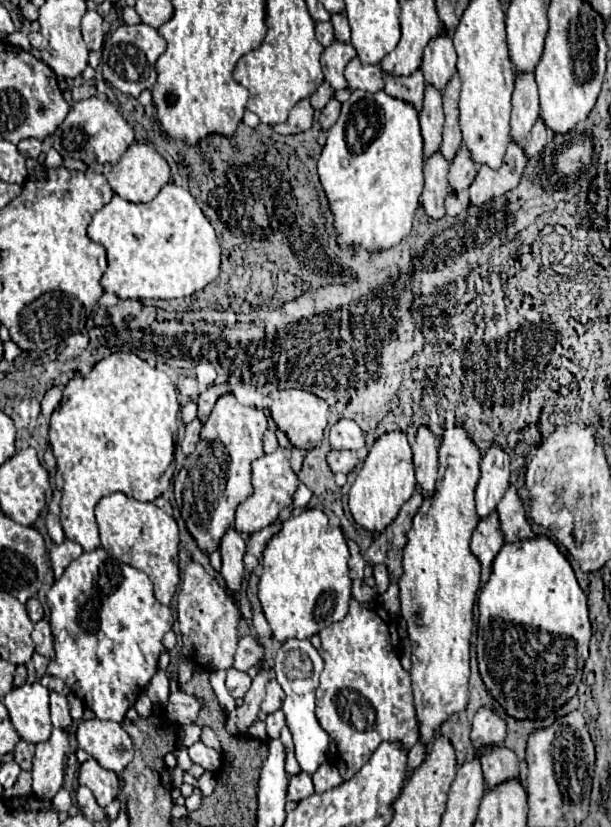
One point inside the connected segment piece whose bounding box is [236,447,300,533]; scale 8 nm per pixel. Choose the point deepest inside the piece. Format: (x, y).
(274, 482)

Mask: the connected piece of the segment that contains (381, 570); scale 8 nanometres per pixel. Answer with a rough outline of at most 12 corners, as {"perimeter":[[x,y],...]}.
{"perimeter":[[384,565],[374,567],[376,591],[384,593],[390,583],[390,573]]}

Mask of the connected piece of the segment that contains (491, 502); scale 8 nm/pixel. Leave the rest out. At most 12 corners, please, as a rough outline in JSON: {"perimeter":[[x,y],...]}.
{"perimeter":[[492,443],[480,463],[476,513],[486,519],[504,497],[510,459]]}

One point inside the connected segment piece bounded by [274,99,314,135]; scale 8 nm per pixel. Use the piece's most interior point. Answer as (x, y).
(300, 119)

